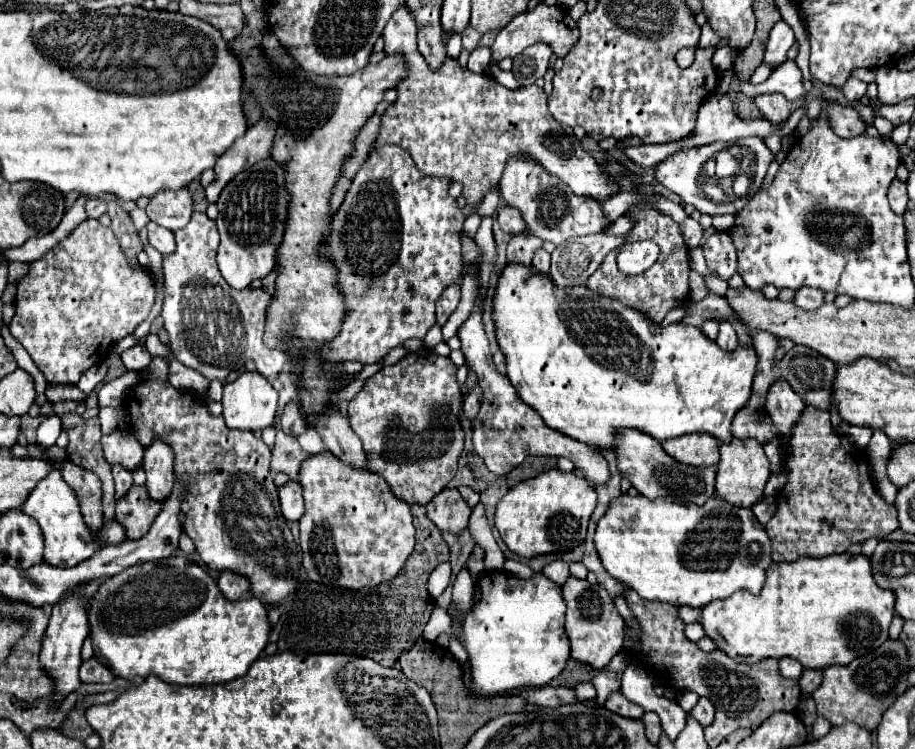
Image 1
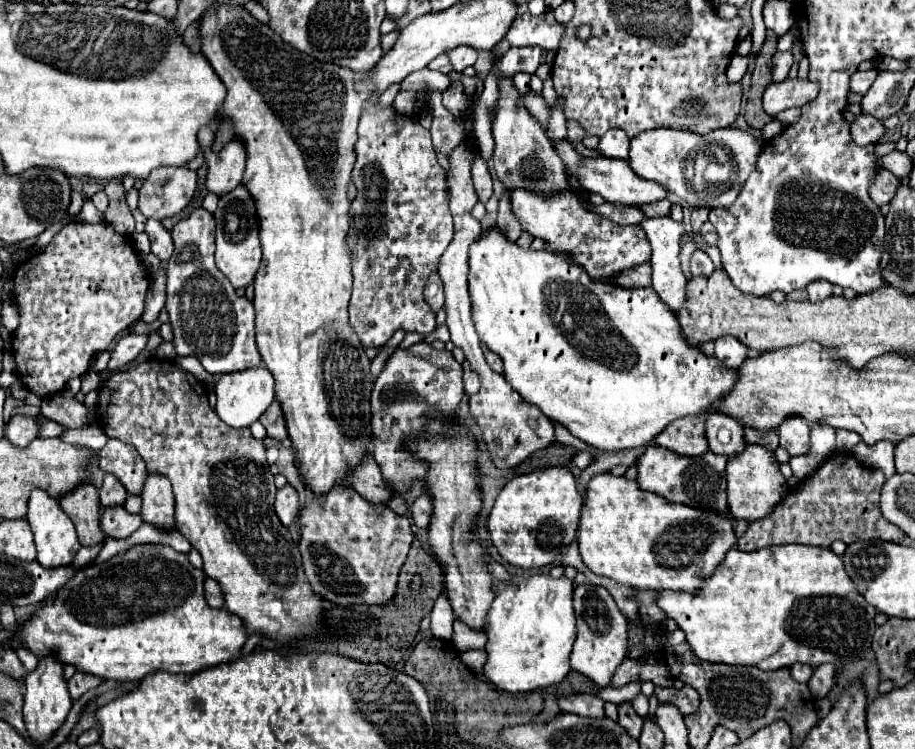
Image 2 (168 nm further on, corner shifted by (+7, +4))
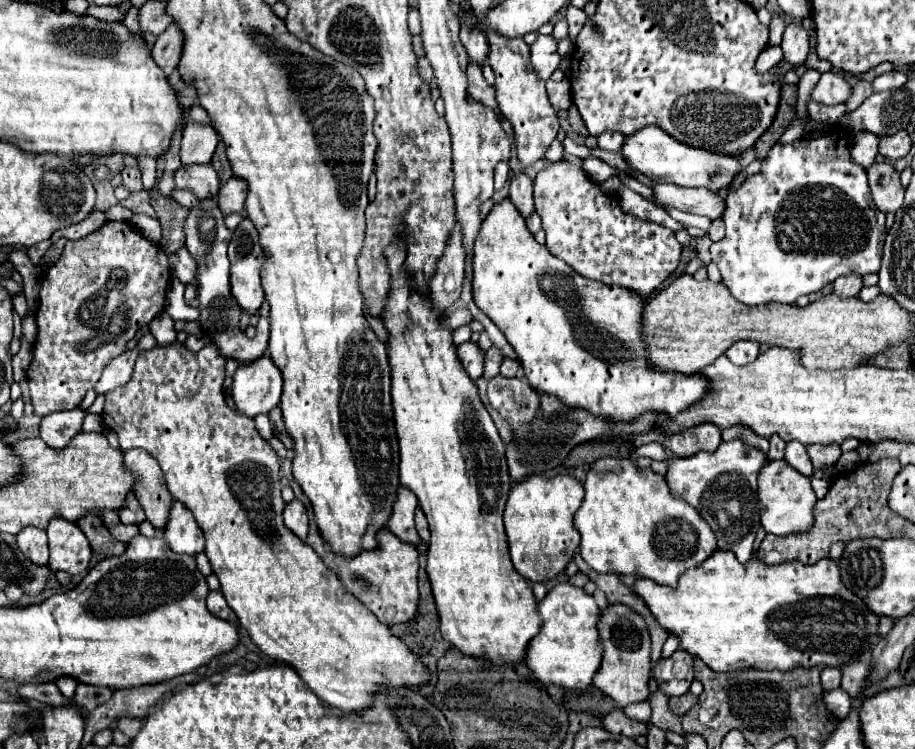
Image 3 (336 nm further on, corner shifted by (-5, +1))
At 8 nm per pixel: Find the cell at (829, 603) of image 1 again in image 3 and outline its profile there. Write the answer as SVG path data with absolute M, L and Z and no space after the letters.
M718 550L704 564L686 570L676 588L642 578L636 582L634 590L644 598L658 624L664 630L674 632L686 652L698 656L716 672L742 668L790 672L798 666L844 666L852 660L860 660L862 654L868 654L880 638L878 616L866 608L860 596L844 586L840 580L840 568L832 558L808 566L798 560L764 564L760 558L750 558L746 564L740 564L732 552Z

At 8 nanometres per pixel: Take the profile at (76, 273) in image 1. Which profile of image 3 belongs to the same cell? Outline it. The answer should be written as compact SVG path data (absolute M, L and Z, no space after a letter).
M106 222L96 232L66 242L60 260L40 276L40 298L36 308L38 336L32 352L34 358L28 368L30 396L40 416L80 406L86 392L100 380L104 368L124 352L126 342L164 310L168 280L168 256L160 246L146 240L130 222Z

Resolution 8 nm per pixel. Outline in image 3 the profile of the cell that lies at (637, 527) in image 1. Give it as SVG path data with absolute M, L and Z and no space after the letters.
M604 458L590 466L584 482L584 502L574 516L574 524L582 536L580 554L600 574L636 574L650 578L658 584L676 586L678 578L688 570L700 566L716 548L716 536L706 520L680 498L672 498L664 476L654 474L650 468L640 470L626 458Z

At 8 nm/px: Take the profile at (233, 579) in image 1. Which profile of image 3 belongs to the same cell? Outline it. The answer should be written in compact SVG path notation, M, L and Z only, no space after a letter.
M210 590L210 594L208 594L208 610L212 614L216 614L218 618L228 618L230 606L226 604L224 594L220 590Z

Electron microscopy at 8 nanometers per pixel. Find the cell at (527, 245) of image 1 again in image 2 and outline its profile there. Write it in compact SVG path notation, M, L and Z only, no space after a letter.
M504 191L500 197L500 205L498 205L498 227L500 231L510 239L516 241L522 233L522 227L518 223L518 219L514 217L512 209L510 209L510 191Z

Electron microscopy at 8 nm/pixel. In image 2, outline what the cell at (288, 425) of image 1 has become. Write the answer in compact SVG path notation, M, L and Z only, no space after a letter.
M274 401L270 405L270 409L260 417L260 423L266 427L268 437L272 437L276 441L282 441L282 439L288 437L286 425L284 425L284 415L280 413L280 403L278 401Z

